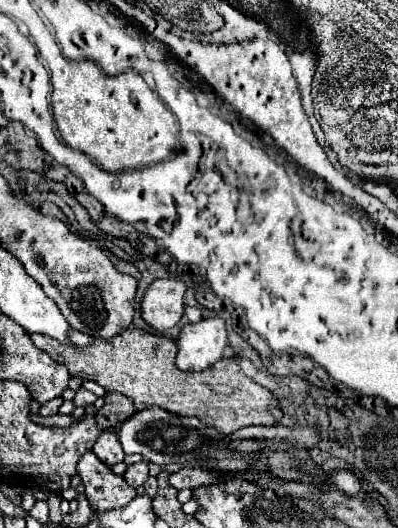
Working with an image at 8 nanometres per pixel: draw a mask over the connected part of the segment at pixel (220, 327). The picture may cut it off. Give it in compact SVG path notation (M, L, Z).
M203 318L197 324L189 324L181 330L177 340L177 366L191 372L203 372L223 358L227 344L229 340L223 318Z

